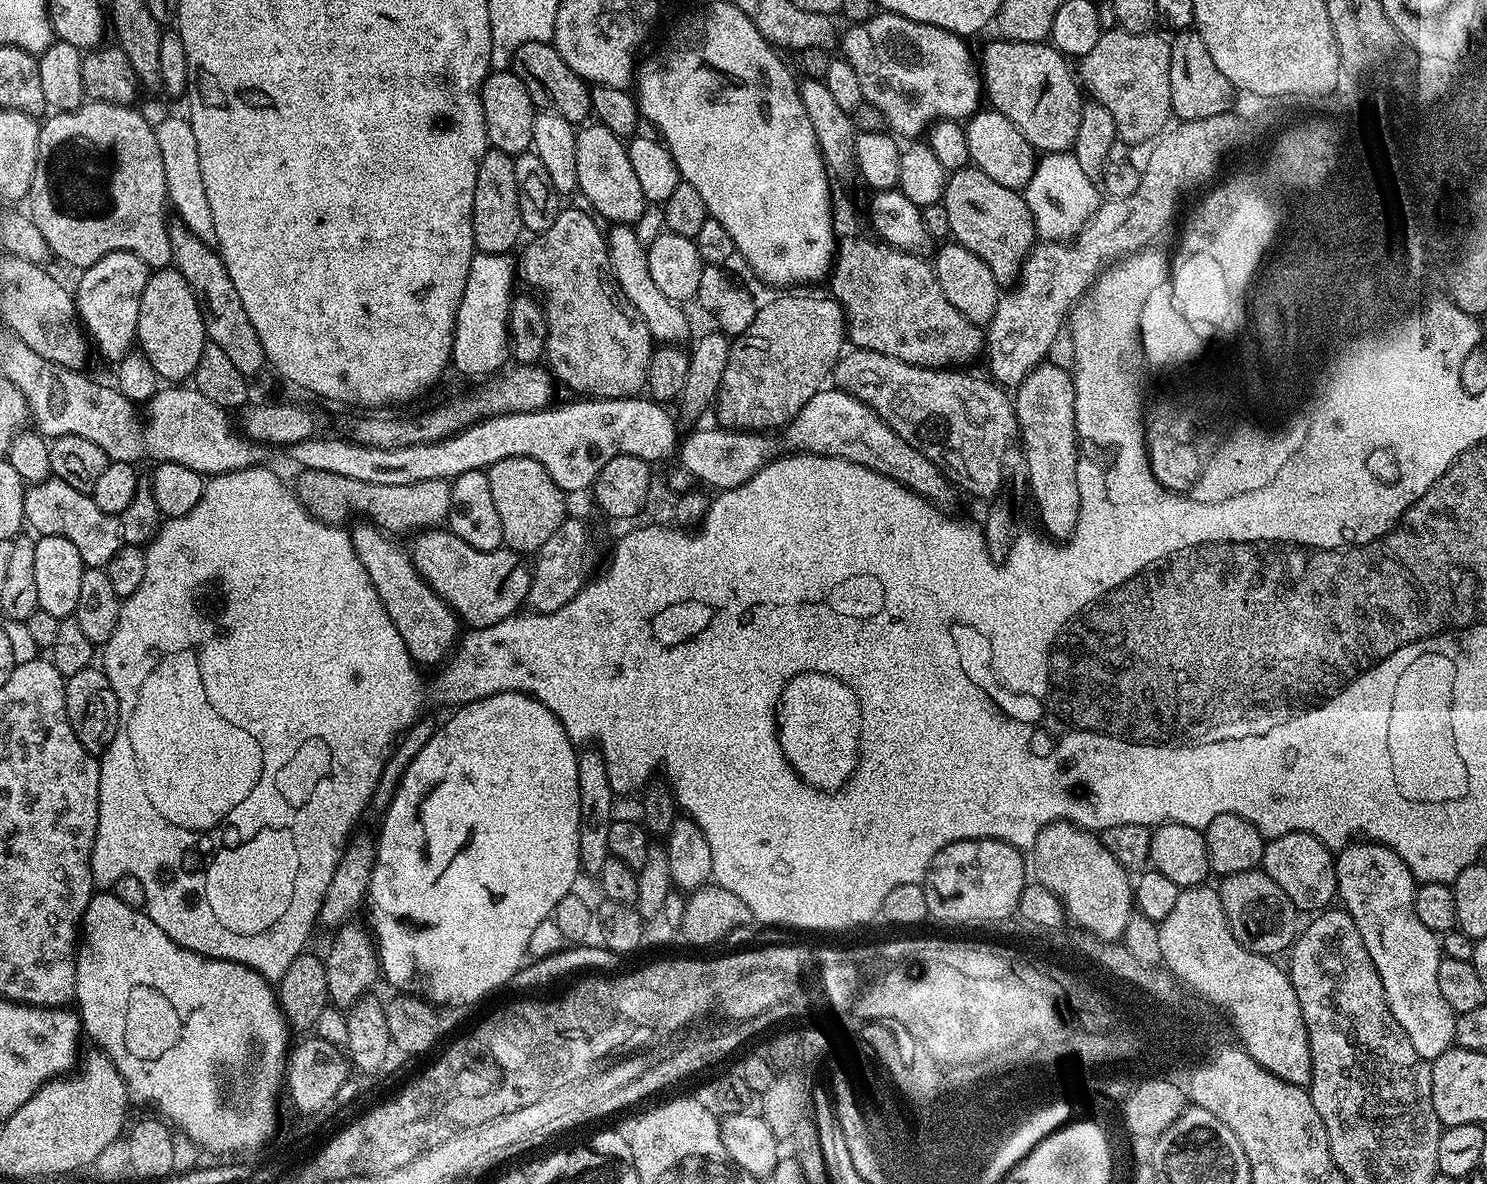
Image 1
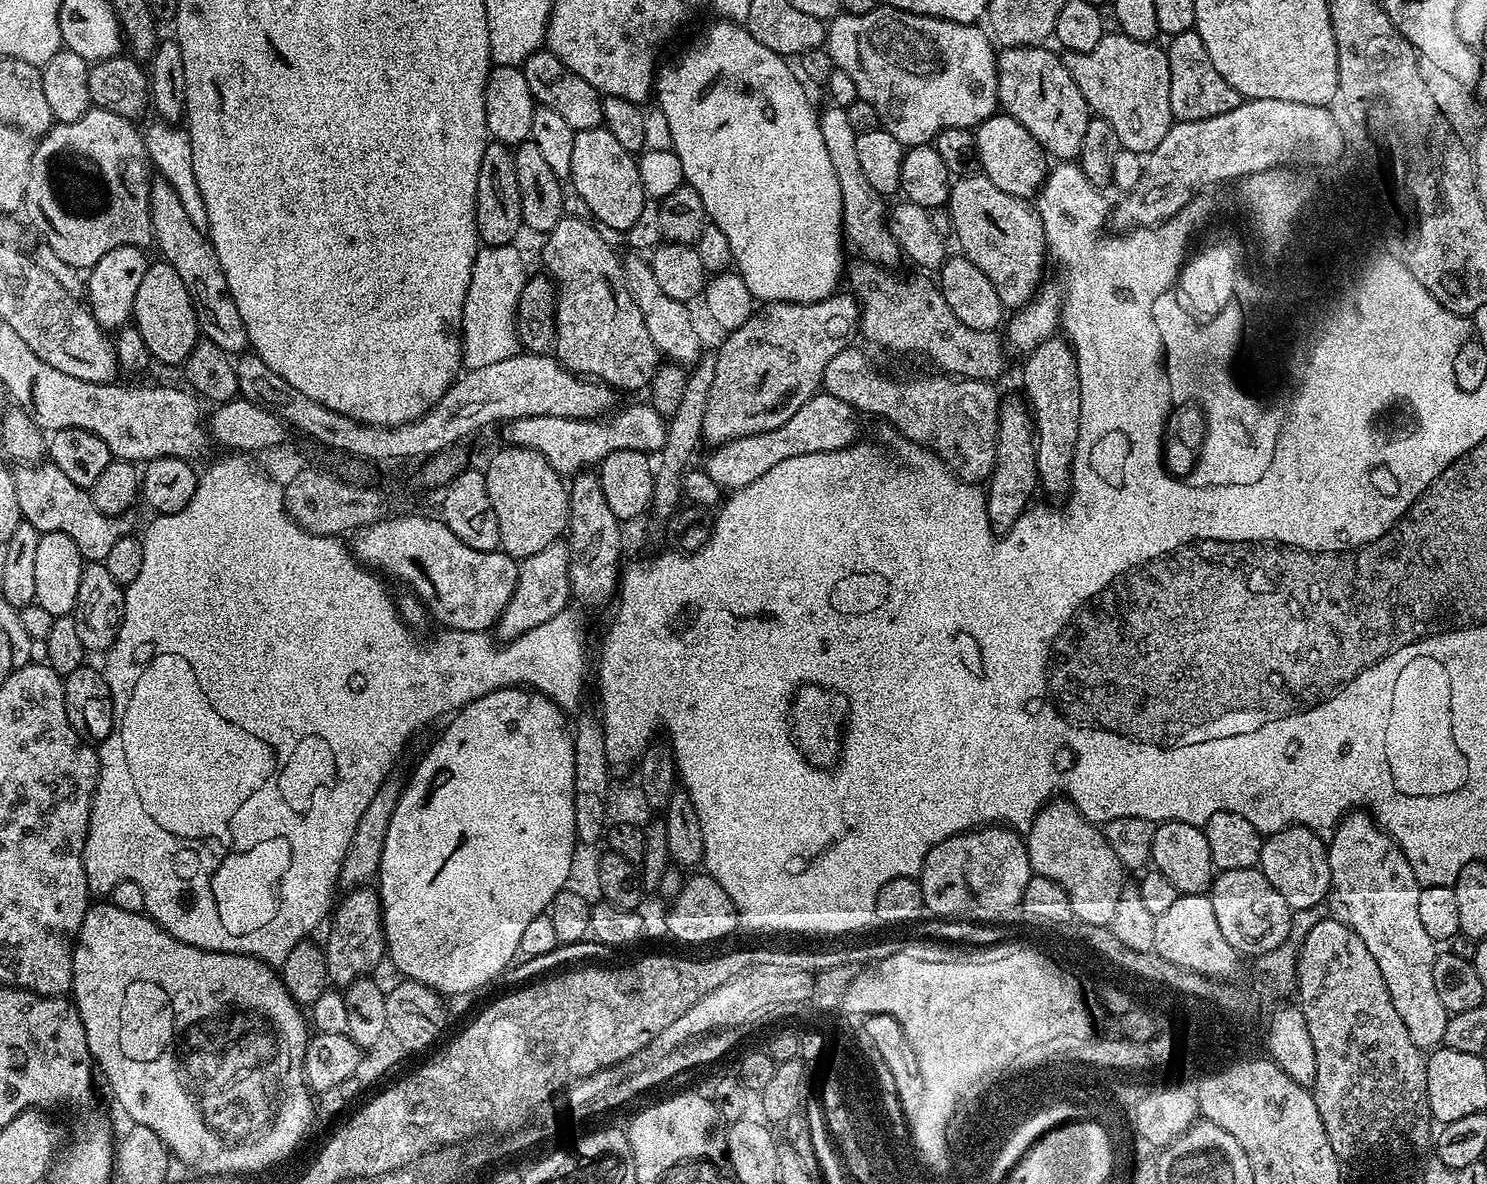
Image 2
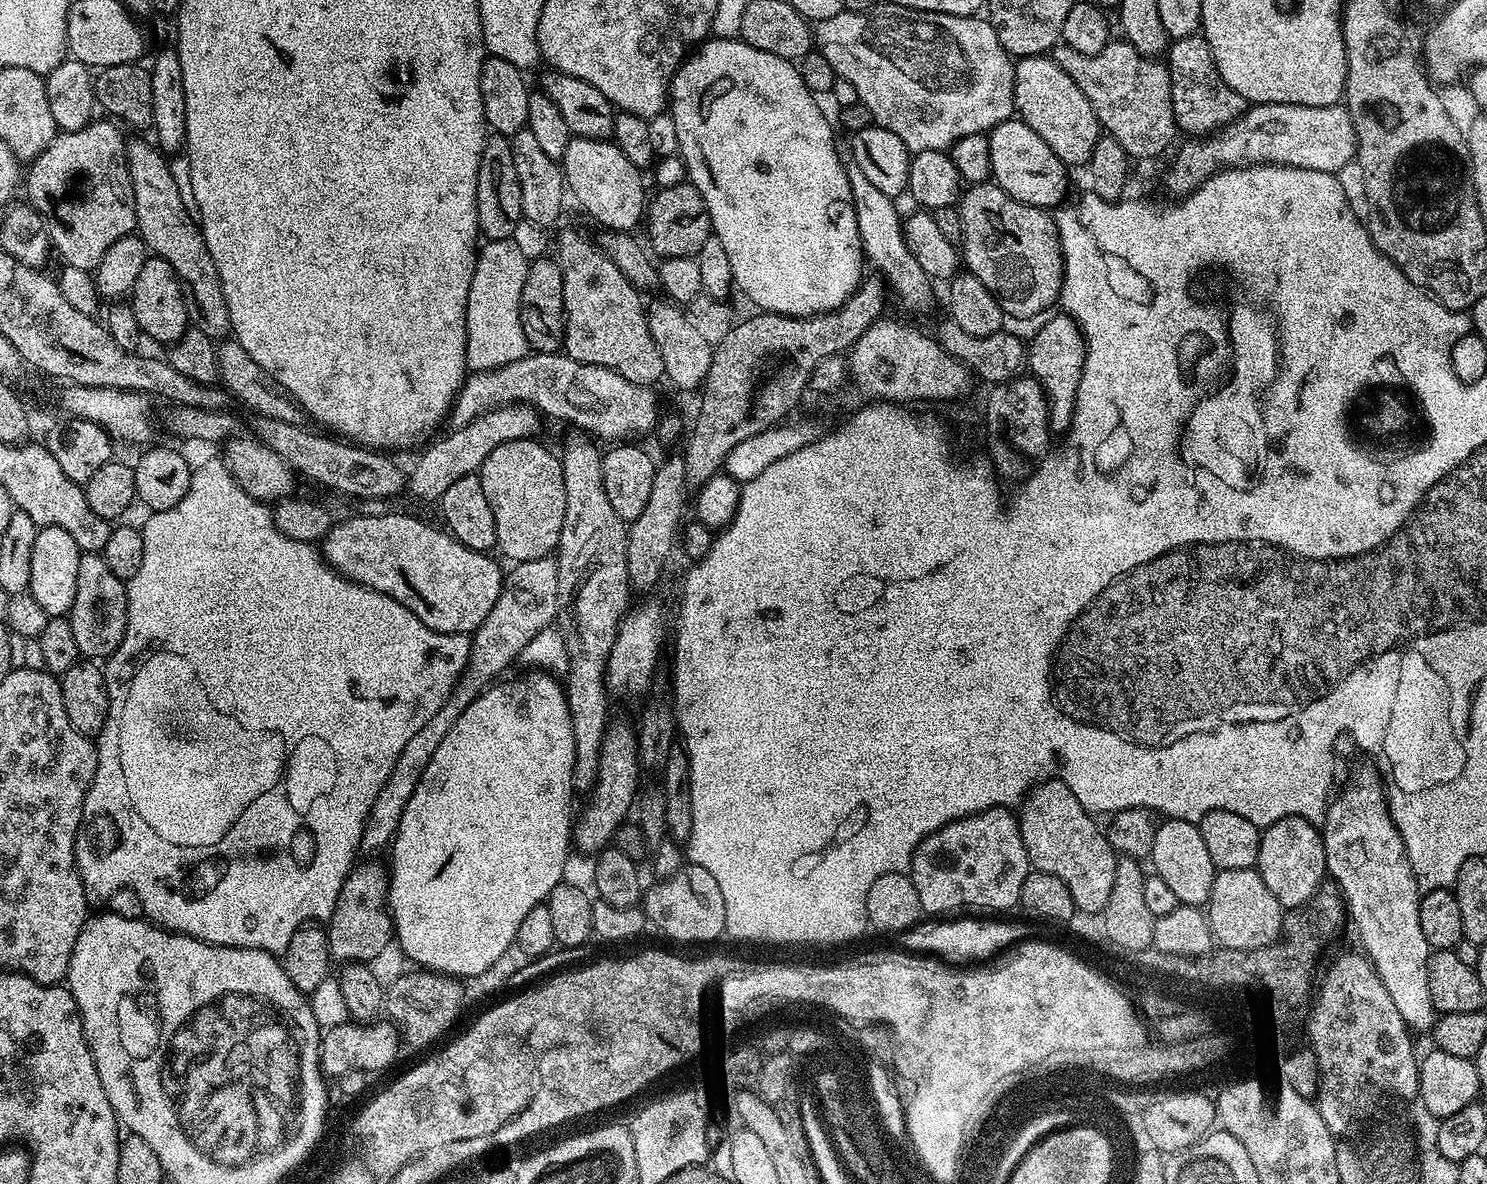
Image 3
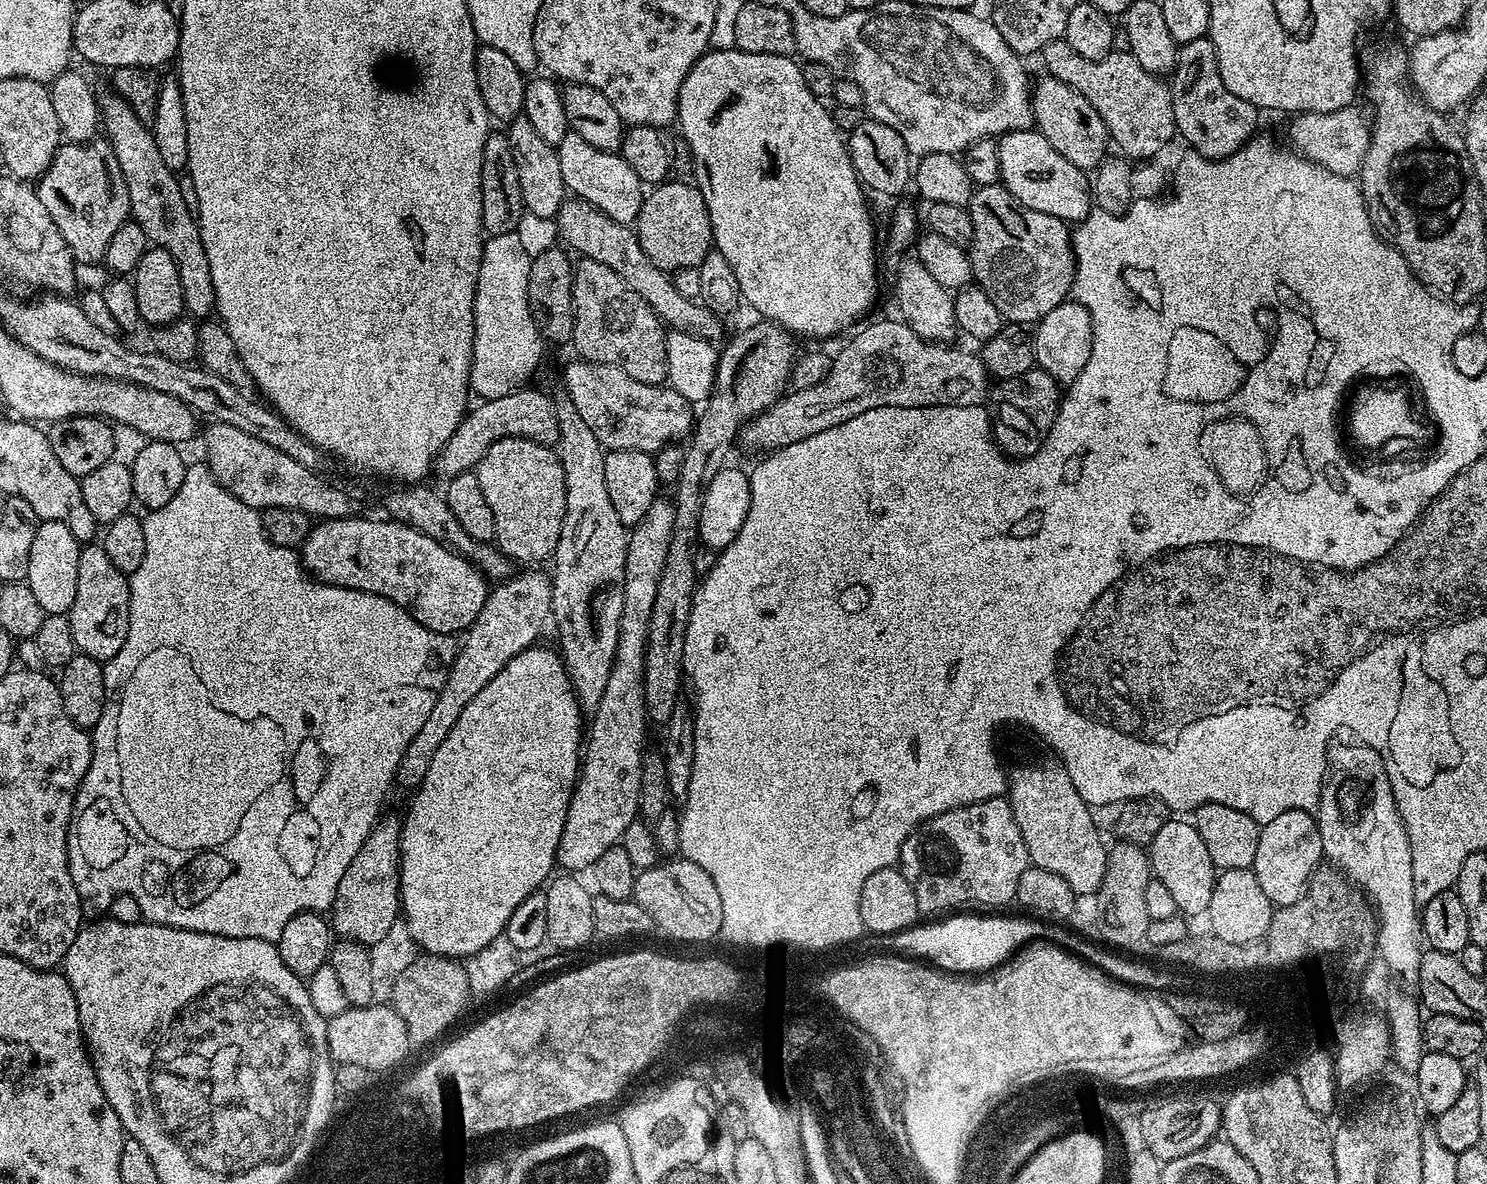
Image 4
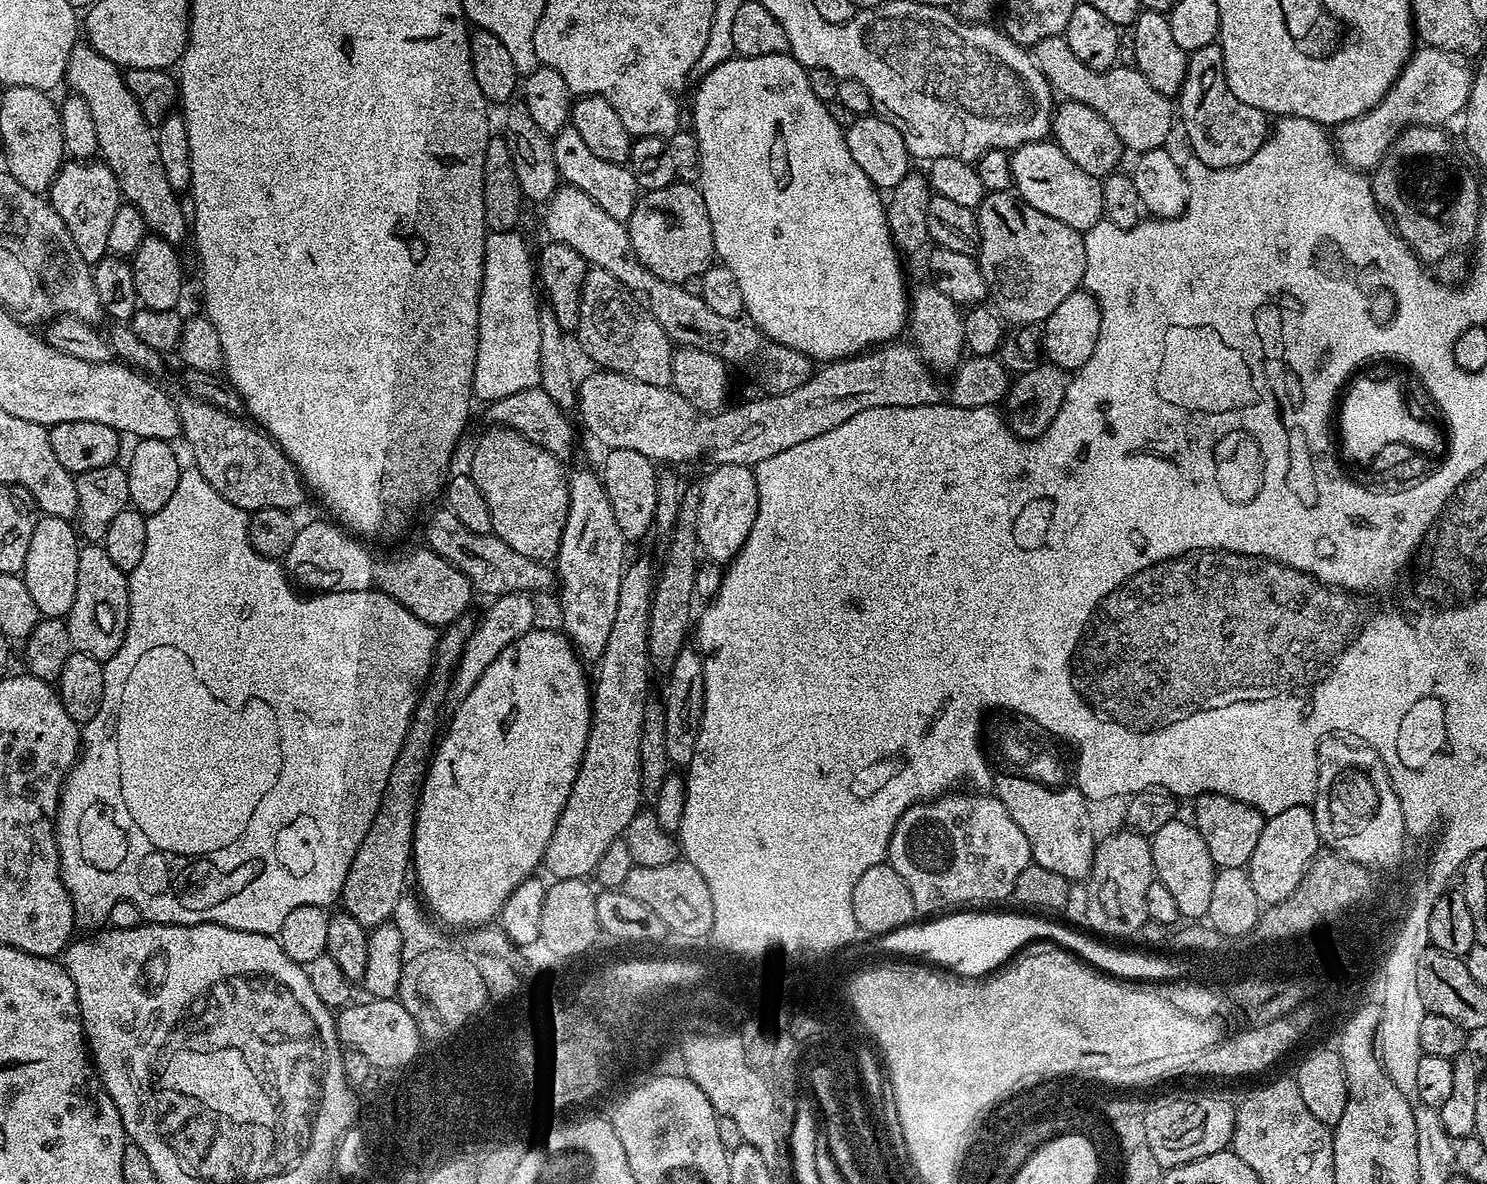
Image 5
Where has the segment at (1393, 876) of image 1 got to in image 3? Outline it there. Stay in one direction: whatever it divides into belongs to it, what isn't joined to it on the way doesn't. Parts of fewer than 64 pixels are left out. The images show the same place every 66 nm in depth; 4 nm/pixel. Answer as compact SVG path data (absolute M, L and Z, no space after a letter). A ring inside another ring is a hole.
M1369 764L1353 770L1348 785L1331 797L1328 810L1324 814L1322 835L1326 872L1331 879L1332 876L1336 879L1335 887L1343 899L1347 915L1356 923L1356 932L1364 943L1363 951L1376 967L1377 974L1382 978L1382 986L1386 986L1394 1006L1398 1006L1398 1014L1402 1014L1413 1033L1428 1034L1436 1024L1438 1013L1432 1006L1428 985L1430 949L1422 934L1422 926L1418 923L1418 906L1422 893L1416 884L1414 870L1408 861L1400 831L1394 826L1388 812L1388 797L1382 773L1379 767Z

